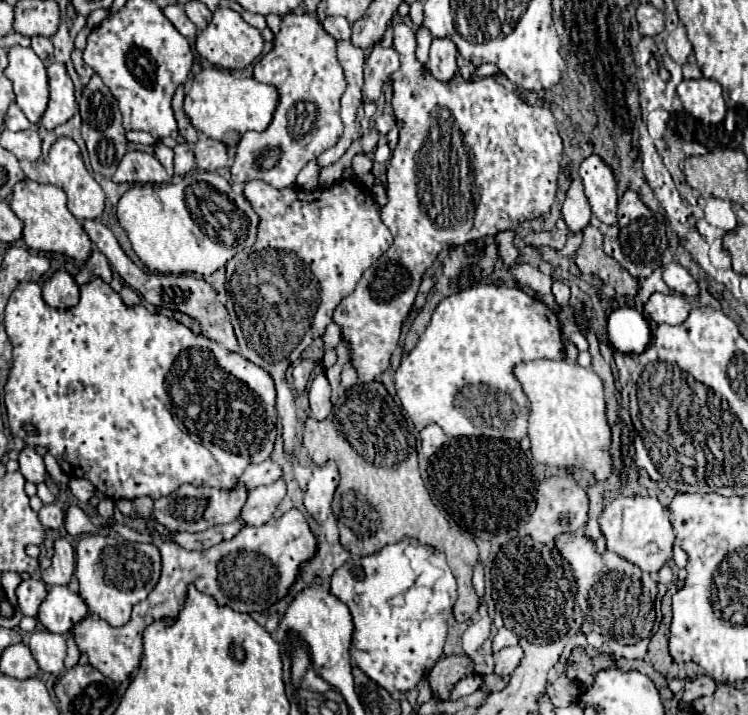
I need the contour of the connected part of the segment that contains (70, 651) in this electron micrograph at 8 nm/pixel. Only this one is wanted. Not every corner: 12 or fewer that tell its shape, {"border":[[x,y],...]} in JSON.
{"border":[[73,630],[67,634],[65,670],[79,660],[79,648],[73,640]]}

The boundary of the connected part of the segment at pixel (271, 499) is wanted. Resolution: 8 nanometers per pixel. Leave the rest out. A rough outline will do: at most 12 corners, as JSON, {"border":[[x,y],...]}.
{"border":[[277,480],[249,492],[239,520],[261,526],[285,496]]}

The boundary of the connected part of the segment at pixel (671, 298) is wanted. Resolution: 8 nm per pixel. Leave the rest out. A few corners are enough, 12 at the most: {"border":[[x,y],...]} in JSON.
{"border":[[651,294],[645,314],[657,324],[685,322],[691,304],[677,294]]}

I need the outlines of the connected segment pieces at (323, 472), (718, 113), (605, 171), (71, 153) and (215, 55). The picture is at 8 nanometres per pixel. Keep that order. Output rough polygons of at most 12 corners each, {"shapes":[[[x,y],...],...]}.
{"shapes":[[[335,462],[315,468],[305,508],[319,524],[331,514],[339,482]],[[683,80],[683,108],[704,125],[723,123],[728,107],[715,80]],[[595,154],[581,162],[585,196],[605,224],[617,222],[613,170]],[[57,138],[37,182],[65,190],[77,220],[103,212],[105,192],[73,138]],[[217,6],[195,48],[213,66],[241,70],[263,38],[239,12]]]}

